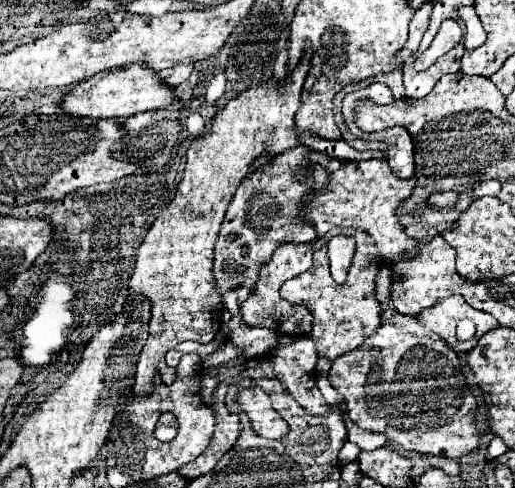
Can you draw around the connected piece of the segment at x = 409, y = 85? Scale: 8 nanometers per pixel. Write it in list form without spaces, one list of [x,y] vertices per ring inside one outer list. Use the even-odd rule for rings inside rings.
[[[411,62],[403,66],[403,80],[405,80],[405,96],[407,98],[421,98],[431,92],[433,86],[427,86],[427,78],[421,78],[423,74],[415,72]]]

